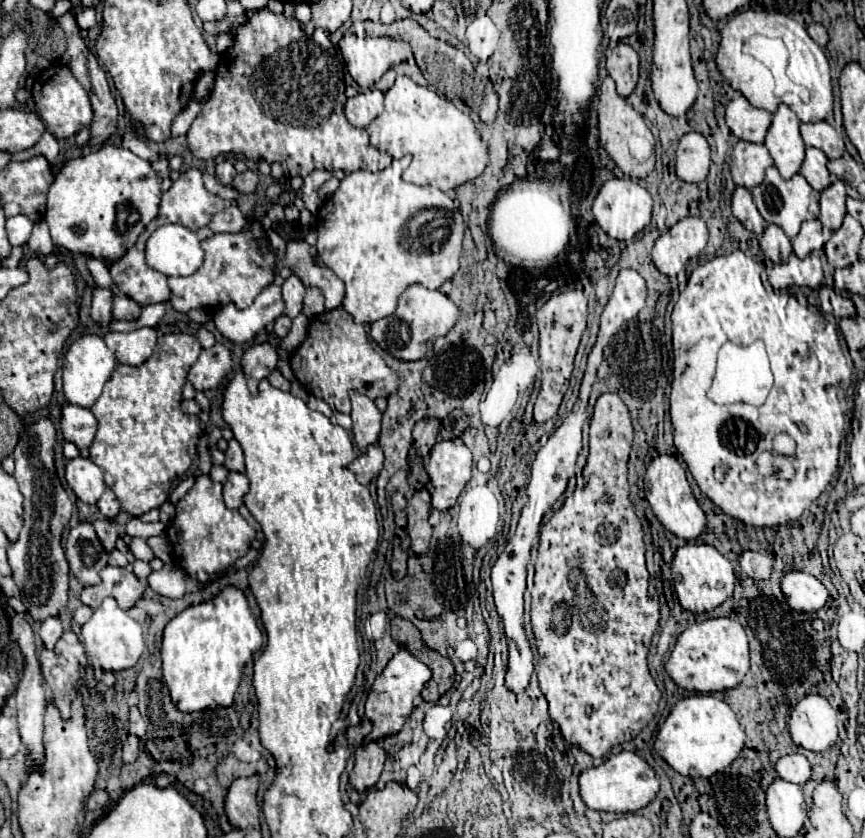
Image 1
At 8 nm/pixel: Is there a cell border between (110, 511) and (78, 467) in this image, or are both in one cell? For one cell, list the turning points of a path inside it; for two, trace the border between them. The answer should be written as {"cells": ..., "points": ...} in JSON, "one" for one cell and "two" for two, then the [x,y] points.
{"cells":"two","points":[[95,506],[96,503],[99,501],[99,498],[104,494],[104,491],[108,487]]}

